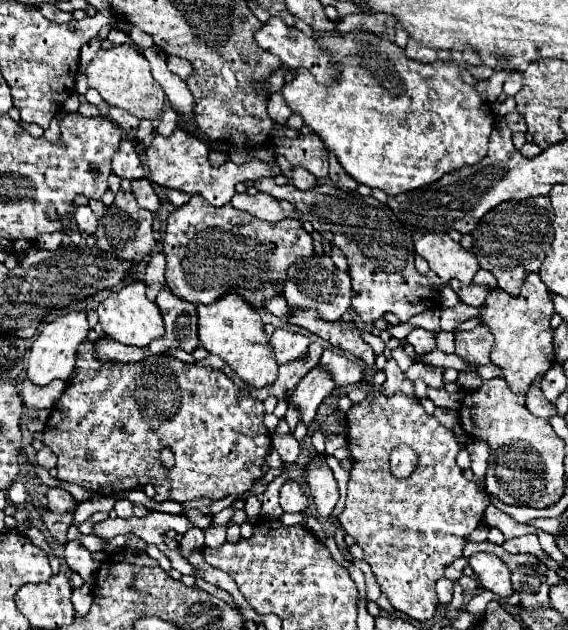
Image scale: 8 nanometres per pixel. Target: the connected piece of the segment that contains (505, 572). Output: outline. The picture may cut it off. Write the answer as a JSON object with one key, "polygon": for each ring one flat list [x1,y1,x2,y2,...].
{"polygon":[[477,553,477,555,469,557,469,565,487,591,497,593,499,597,511,597,513,595,509,569,497,555]]}

